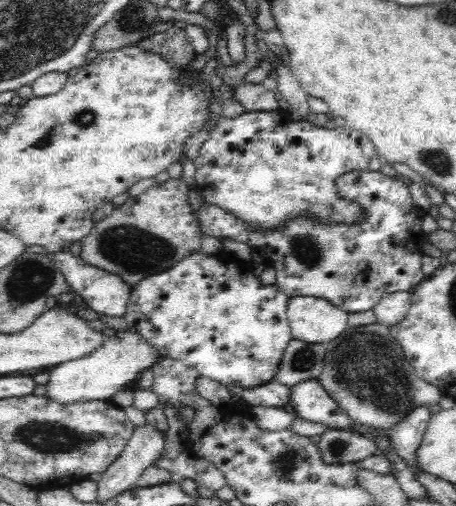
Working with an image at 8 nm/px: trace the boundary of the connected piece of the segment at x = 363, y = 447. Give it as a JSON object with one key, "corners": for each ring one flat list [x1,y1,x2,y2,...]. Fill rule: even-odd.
{"corners":[[326,430,316,443,320,459,327,464,354,463,377,454,376,444,350,430]]}

